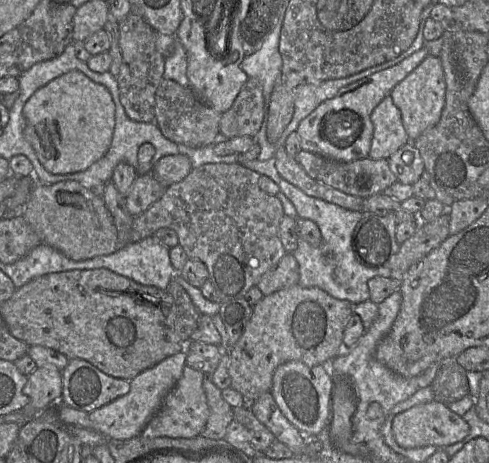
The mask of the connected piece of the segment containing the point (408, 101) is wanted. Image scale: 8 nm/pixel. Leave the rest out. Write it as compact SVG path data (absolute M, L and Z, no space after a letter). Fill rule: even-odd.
M428 55L406 78L391 91L390 97L400 110L403 126L409 142L414 141L425 130L436 125L445 104L446 84L439 57Z

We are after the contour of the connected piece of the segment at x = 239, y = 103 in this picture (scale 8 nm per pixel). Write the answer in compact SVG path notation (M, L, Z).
M249 78L243 85L232 106L221 114L216 141L249 136L260 130L265 116L265 100L261 83Z

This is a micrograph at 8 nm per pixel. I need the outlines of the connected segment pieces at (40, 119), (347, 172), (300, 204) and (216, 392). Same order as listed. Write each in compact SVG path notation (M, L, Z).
M73 70L36 90L24 106L23 117L24 136L42 166L52 174L72 174L86 170L109 149L115 104L105 86Z
M303 149L294 159L302 166L305 172L316 181L360 198L367 198L382 193L383 190L398 181L390 170L386 159L375 160L366 157L351 162L338 162Z
M274 156L268 160L260 161L259 159L249 160L246 162L236 162L241 163L244 167L256 171L260 175L268 176L271 180L273 180L280 188L280 192L284 193L285 196L292 202L296 211L297 217L308 219L317 224L320 229L322 235L322 243L319 246L313 246L307 243L305 240L299 238L297 248L290 254L297 260L299 265L299 285L302 287L316 287L323 291L325 291L330 296L339 299L346 300L350 302L352 305L359 304L365 301L368 301L370 298L369 288L367 282L375 277L376 275L382 275L389 277L390 269L387 270L376 270L367 265L359 264L355 260L356 258L360 258L360 256L356 256L352 247L352 234L355 226L360 221L362 217L362 212L352 211L340 207L334 203L329 203L324 201L323 199L319 199L316 197L309 196L305 194L302 190L292 185L284 178L280 176L275 166L275 158Z
M206 375L203 388L206 393L210 415L201 435L214 440L224 440L229 424L234 420L233 408L222 398L220 390Z

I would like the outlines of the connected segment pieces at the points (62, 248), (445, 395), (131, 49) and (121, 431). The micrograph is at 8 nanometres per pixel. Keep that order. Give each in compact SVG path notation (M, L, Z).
M76 181L35 184L21 213L46 244L74 261L109 255L123 244L103 196Z
M455 360L443 361L436 377L430 385L434 401L448 405L457 402L470 394L466 377L467 371Z
M129 13L119 22L122 60L117 76L120 102L126 115L137 122L155 122L155 95L162 81L165 57L155 46L155 30L140 15Z
M186 350L174 354L130 380L127 394L89 413L92 429L107 439L131 439L142 431L160 409L167 393L175 386L186 366Z

